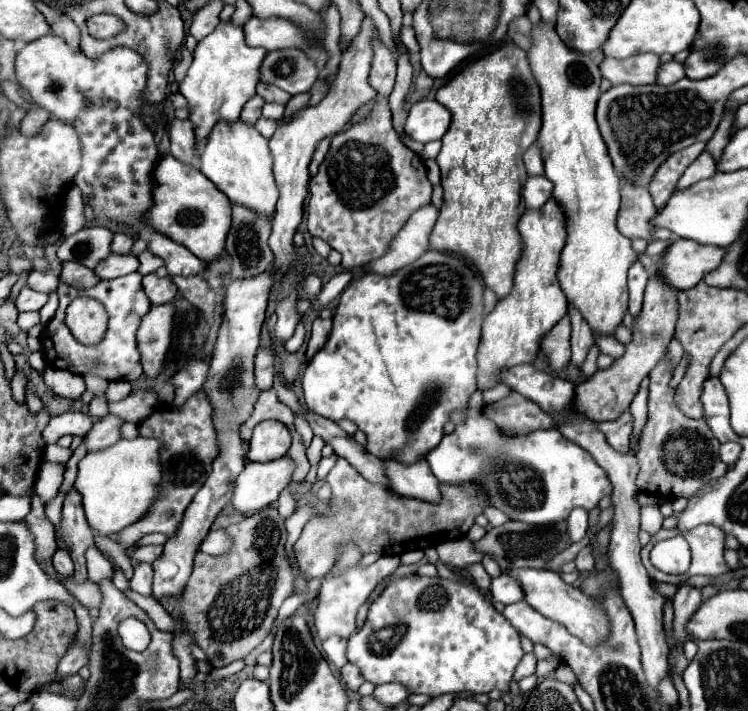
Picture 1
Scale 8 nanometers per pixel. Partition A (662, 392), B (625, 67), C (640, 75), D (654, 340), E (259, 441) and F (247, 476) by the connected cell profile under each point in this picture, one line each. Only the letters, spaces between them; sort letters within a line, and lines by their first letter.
A
B C
D
E
F

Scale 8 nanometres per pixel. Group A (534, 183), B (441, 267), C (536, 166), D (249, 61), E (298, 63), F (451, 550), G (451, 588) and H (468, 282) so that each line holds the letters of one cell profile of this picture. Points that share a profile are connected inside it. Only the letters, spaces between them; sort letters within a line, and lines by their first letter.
A
B H
C
D
E
F
G

